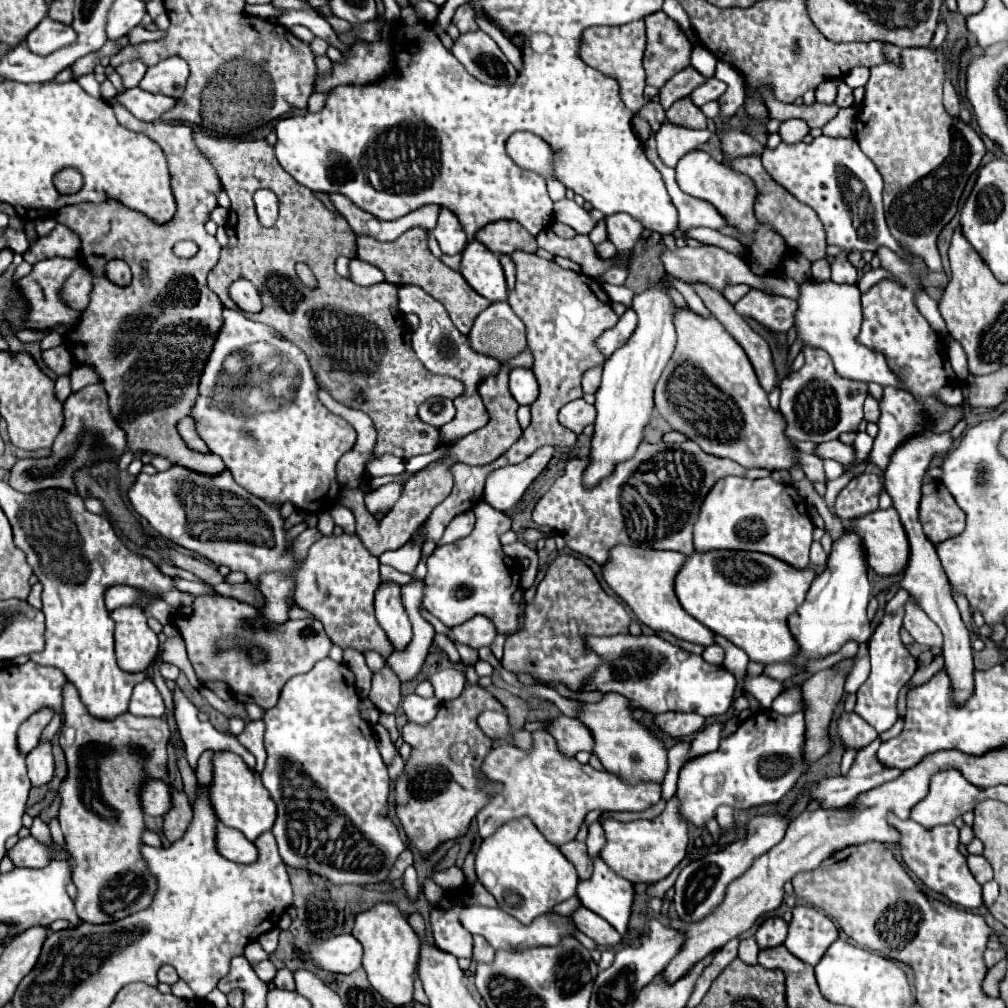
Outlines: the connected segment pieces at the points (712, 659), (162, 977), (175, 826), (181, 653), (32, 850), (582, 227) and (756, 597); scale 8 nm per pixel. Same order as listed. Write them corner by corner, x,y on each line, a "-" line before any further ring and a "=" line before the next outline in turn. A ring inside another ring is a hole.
710,645
710,647
706,647
706,649
704,649
702,657
704,657
704,661
708,661
708,663
722,665
722,659
724,659
724,649
722,649
720,645
=
171,965
160,967
157,978
160,983
168,983
168,985
178,983
178,973
176,973
176,969
=
172,791
174,793
174,805
172,811
164,817
164,835
170,843
178,841
190,827
192,821
192,807
188,803
188,797
184,791
=
176,635
176,637
168,637
166,643
162,645
162,651
164,651
162,659
164,659
166,663
176,665
176,667
188,677
190,685
196,687
196,685
198,685
198,677
196,677
196,673
194,673
190,661
188,661
188,657
186,657
186,647
184,647
182,637
180,637
180,635
=
28,835
8,851
8,857
16,867
38,869
38,867
46,867
52,859
70,859
70,853
68,849
58,849
54,841
50,841
50,845
44,845
36,837
=
562,199
554,203
554,219
570,225
580,235
588,235
596,225
596,219
592,219
584,207
580,207
576,201
570,199
=
752,551
692,553
676,575
680,605
716,635
744,649
756,663
790,663
800,647
788,627
788,617
802,605
816,571
792,567
772,555

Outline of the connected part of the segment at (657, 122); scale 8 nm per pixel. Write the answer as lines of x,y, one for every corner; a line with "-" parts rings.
652,99
635,116
646,119
651,125
652,130
657,133
665,119
665,111
657,100

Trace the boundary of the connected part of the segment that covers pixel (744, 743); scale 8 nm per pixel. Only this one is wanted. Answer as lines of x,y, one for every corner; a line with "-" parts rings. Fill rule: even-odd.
760,709
742,721
732,735
722,737
716,751
686,761
680,769
676,789
684,821
694,827
706,827
722,805
750,809
780,801
806,771
802,757
804,729
802,711
794,715
778,715
772,709

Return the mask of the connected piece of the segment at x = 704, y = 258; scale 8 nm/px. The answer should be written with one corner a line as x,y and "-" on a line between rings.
702,245
702,247
682,247
682,249
676,249
676,251
670,251
666,249
662,255
660,255
666,271
674,277
674,279
680,279
688,285
694,285
694,283
702,283
702,285
708,285
710,289
716,289
720,293
724,293
726,287
730,285
738,285
738,283
748,283
750,287
756,287
758,283
758,275
754,275
748,267
748,263
744,263
740,257
724,251
722,247
714,247
714,245

